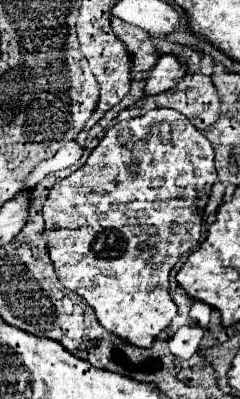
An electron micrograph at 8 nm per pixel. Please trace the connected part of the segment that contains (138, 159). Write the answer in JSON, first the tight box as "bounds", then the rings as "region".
{"bounds":[43,108,217,348],"region":[[[155,108],[155,110],[149,110],[145,116],[139,116],[139,118],[127,120],[127,122],[119,122],[119,124],[107,128],[103,140],[89,154],[85,166],[75,170],[71,176],[55,182],[55,186],[49,190],[49,196],[43,204],[43,218],[45,218],[47,240],[49,240],[49,256],[51,256],[51,262],[55,266],[57,278],[61,280],[61,284],[65,288],[77,292],[95,310],[95,316],[97,316],[99,324],[107,332],[123,338],[125,342],[129,342],[133,346],[151,348],[155,338],[169,328],[171,320],[177,314],[177,306],[173,304],[173,300],[169,296],[169,280],[167,278],[169,278],[171,268],[179,262],[179,258],[199,244],[199,238],[201,238],[201,210],[195,206],[195,202],[199,198],[201,198],[201,204],[207,202],[215,178],[217,178],[217,170],[213,166],[213,148],[211,148],[209,140],[203,136],[203,132],[199,132],[179,112],[167,110],[167,108]]]}

